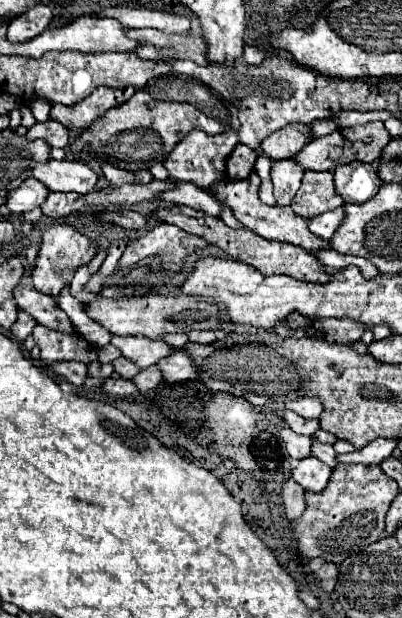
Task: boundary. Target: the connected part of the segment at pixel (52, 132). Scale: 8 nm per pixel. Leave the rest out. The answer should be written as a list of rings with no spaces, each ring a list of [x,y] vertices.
[[[45,121],[45,123],[35,123],[27,137],[31,141],[35,139],[43,139],[47,141],[51,147],[65,147],[69,145],[69,129],[65,129],[61,123],[57,121]]]

